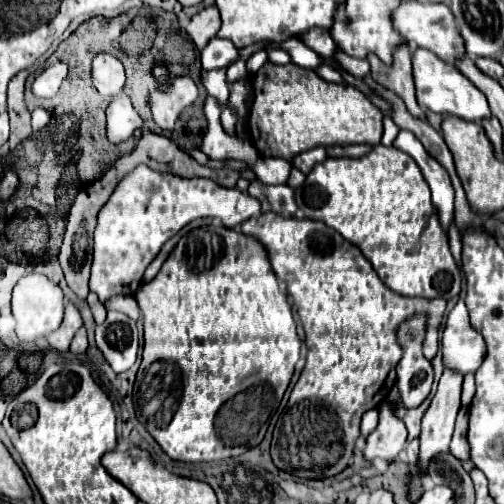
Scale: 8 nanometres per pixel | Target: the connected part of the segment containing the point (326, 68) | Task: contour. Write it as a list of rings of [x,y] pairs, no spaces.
[[[321,65],[317,70],[316,73],[323,78],[324,80],[332,83],[338,83],[338,84],[343,84],[344,80],[342,75],[332,68],[329,65]]]

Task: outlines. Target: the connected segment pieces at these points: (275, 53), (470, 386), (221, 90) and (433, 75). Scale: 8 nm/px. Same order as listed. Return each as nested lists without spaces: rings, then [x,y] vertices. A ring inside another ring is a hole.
[[[276,47],[276,49],[270,49],[268,51],[268,59],[272,63],[276,63],[276,65],[286,65],[286,63],[290,63],[290,53],[286,49]]]
[[[466,375],[464,377],[464,385],[462,385],[462,409],[468,409],[472,397],[474,397],[476,385],[474,385],[474,375]]]
[[[226,68],[202,71],[202,83],[204,83],[208,95],[216,97],[222,103],[222,107],[226,107],[226,103],[228,103],[228,91],[230,91],[228,89],[230,85],[226,82],[226,71]]]
[[[416,49],[412,53],[412,75],[414,75],[414,83],[416,83],[418,105],[424,111],[448,113],[448,115],[456,115],[456,117],[462,117],[466,121],[476,121],[476,123],[490,117],[486,97],[454,65],[444,63],[432,51]]]

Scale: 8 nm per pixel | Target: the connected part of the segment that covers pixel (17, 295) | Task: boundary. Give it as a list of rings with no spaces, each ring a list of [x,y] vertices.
[[[38,273],[24,275],[16,283],[12,293],[12,313],[16,319],[16,333],[20,341],[36,341],[38,337],[44,337],[60,327],[64,315],[62,289],[56,283],[52,283],[46,275],[38,275]]]

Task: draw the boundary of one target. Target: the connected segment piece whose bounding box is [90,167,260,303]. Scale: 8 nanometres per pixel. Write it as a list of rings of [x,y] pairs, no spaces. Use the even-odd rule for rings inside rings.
[[[138,167],[136,171],[132,171],[132,175],[126,175],[118,183],[112,197],[98,213],[98,227],[94,233],[94,261],[92,261],[90,291],[94,291],[102,303],[114,295],[134,295],[142,285],[142,275],[146,267],[158,255],[162,245],[194,219],[218,217],[228,229],[232,229],[256,215],[260,215],[260,203],[248,193],[242,193],[238,189],[224,189],[210,179],[200,179],[200,177],[184,179],[170,173],[152,171],[150,167]]]

